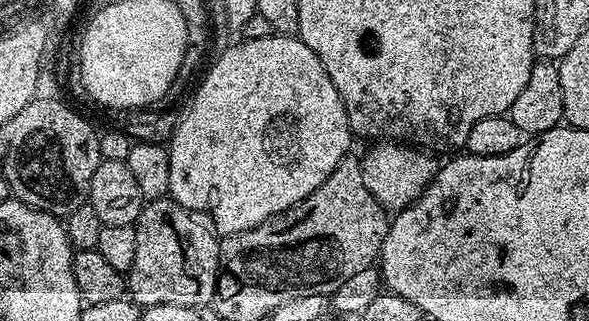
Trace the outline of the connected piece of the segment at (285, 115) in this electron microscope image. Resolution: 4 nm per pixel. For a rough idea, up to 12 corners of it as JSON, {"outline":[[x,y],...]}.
{"outline":[[300,37],[218,53],[167,143],[168,197],[224,236],[350,153]]}

